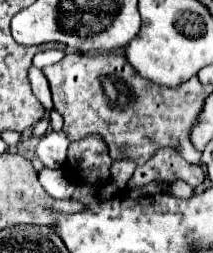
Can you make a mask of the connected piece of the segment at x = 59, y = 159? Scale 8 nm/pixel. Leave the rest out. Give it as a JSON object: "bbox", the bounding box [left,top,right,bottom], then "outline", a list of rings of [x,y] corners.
{"bbox":[37,130,69,168],"outline":[[[59,130],[59,132],[49,132],[45,134],[39,144],[37,144],[37,156],[45,166],[55,166],[59,168],[65,162],[67,156],[67,146],[69,146],[69,136]]]}

